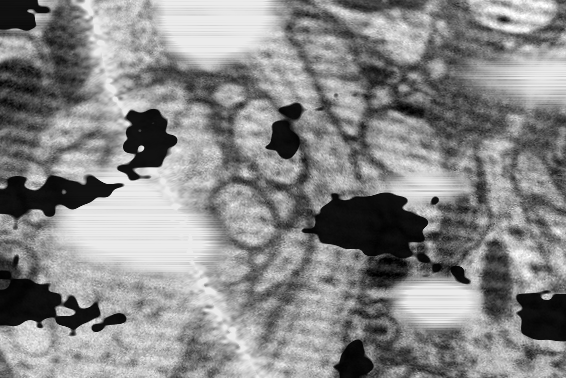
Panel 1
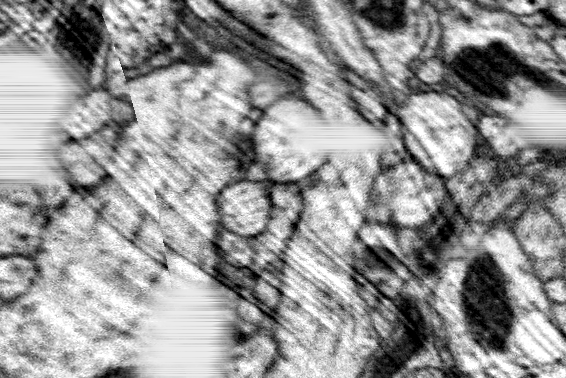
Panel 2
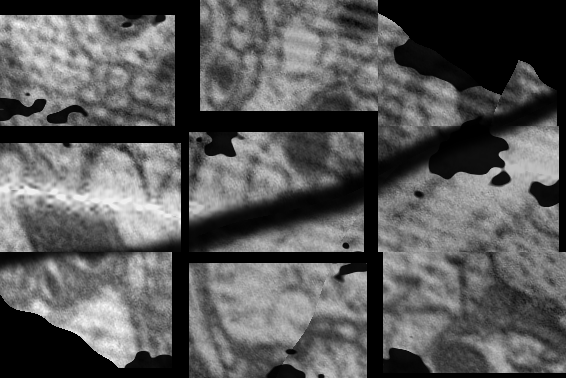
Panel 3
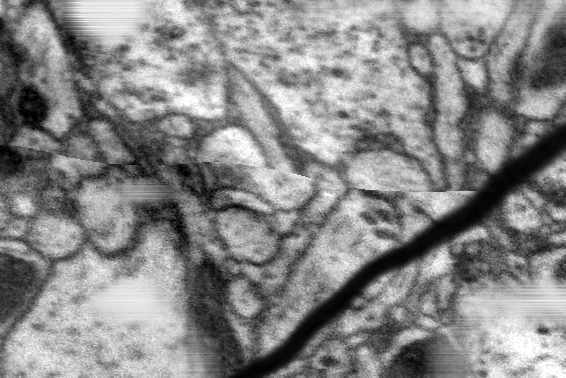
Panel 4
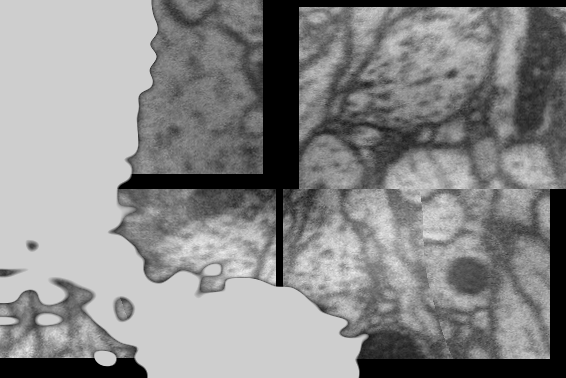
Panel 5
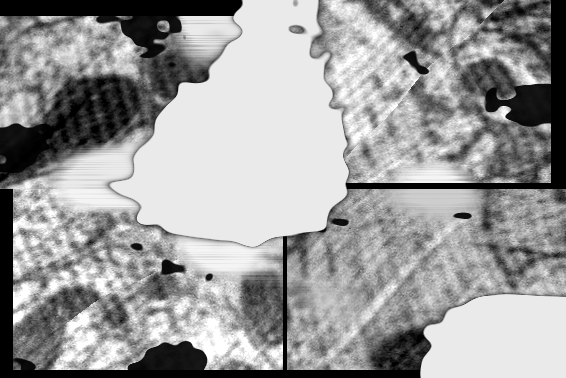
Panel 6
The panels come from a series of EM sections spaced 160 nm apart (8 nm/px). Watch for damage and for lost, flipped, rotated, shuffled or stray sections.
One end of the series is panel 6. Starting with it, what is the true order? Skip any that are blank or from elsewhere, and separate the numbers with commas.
6, 3, 2, 1, 5, 4

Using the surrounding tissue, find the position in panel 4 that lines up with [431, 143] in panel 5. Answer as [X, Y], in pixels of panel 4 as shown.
[137, 126]

